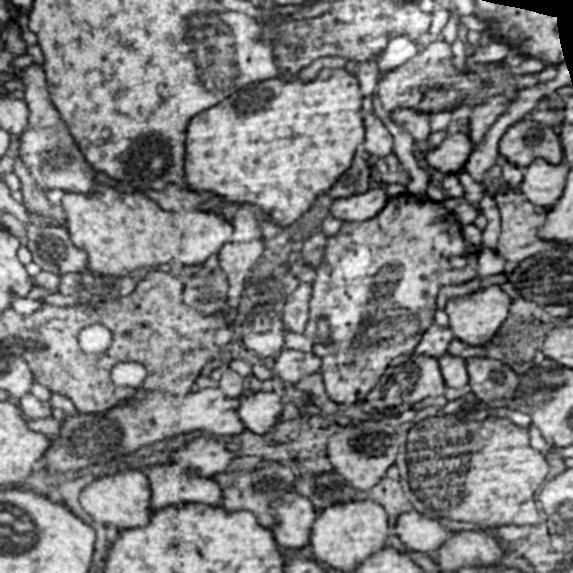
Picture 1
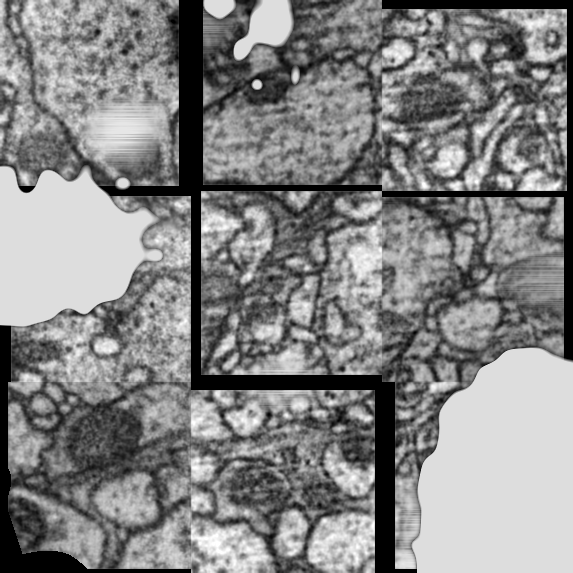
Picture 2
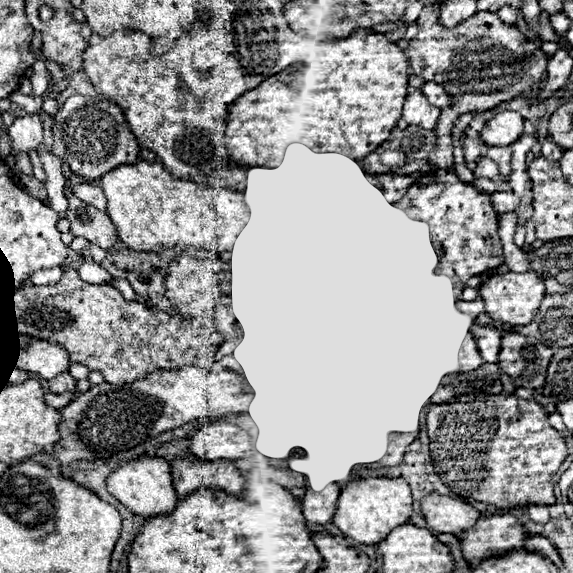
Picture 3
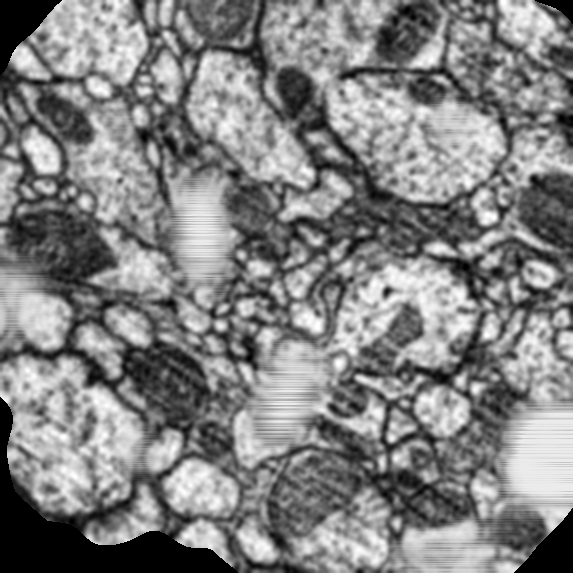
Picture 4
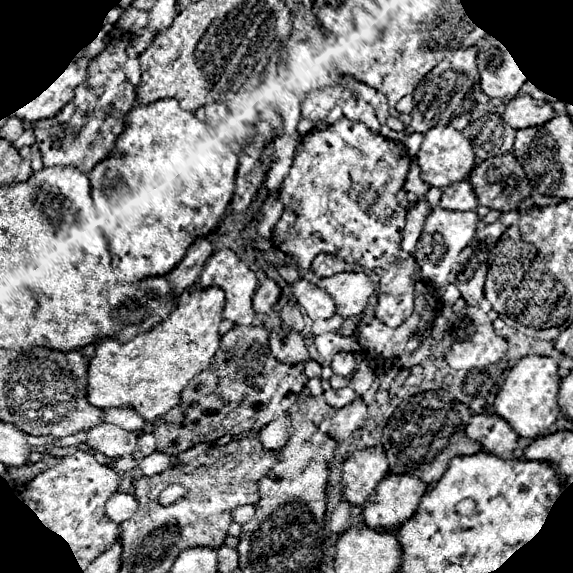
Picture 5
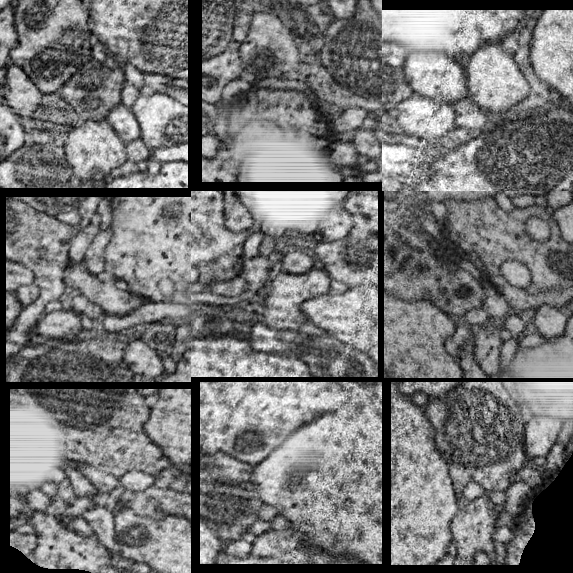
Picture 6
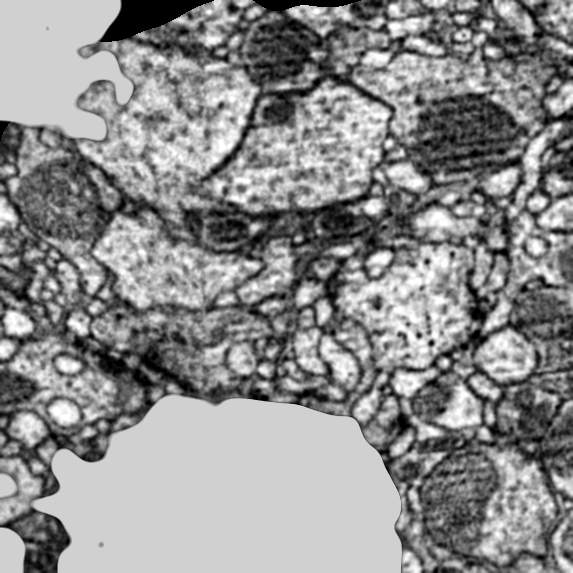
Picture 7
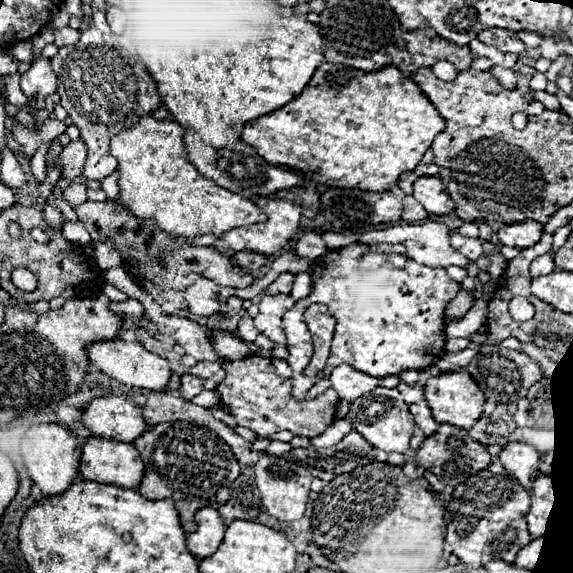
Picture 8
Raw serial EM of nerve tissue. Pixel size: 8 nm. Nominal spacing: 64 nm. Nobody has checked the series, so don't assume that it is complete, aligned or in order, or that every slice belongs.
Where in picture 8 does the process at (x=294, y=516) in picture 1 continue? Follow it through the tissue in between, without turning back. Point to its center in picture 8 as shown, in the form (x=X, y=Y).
(x=206, y=540)

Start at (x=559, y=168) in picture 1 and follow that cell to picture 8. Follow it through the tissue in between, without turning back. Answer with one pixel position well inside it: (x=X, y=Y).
(x=563, y=290)

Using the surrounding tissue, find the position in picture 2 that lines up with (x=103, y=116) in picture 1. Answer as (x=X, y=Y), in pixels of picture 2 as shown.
(x=91, y=110)

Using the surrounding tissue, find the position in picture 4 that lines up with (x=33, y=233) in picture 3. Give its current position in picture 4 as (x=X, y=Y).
(x=117, y=48)

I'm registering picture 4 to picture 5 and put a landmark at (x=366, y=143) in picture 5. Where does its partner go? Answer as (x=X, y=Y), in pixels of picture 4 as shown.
(x=456, y=335)

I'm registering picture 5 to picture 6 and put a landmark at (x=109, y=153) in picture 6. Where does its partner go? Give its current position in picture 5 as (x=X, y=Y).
(x=437, y=170)

